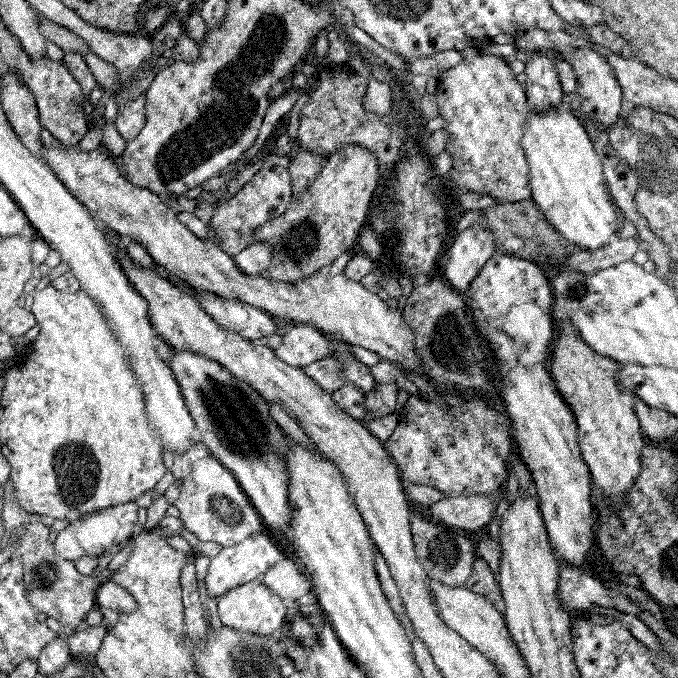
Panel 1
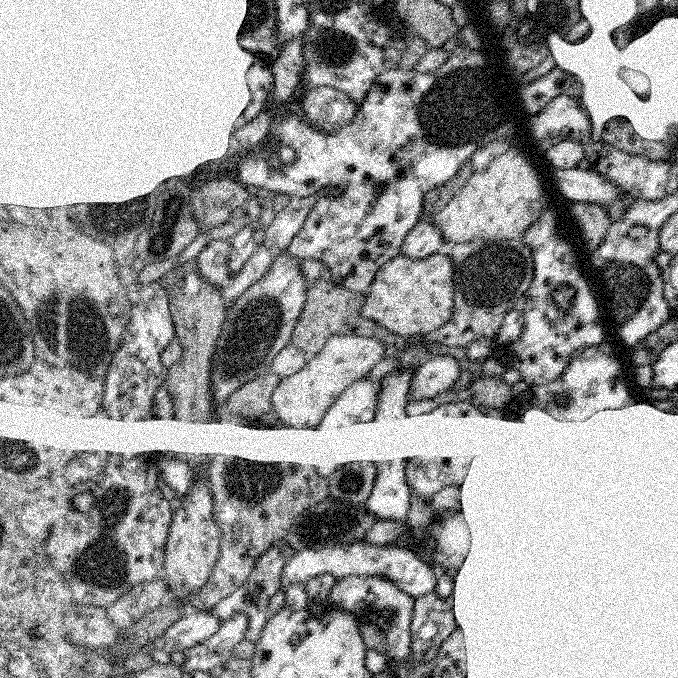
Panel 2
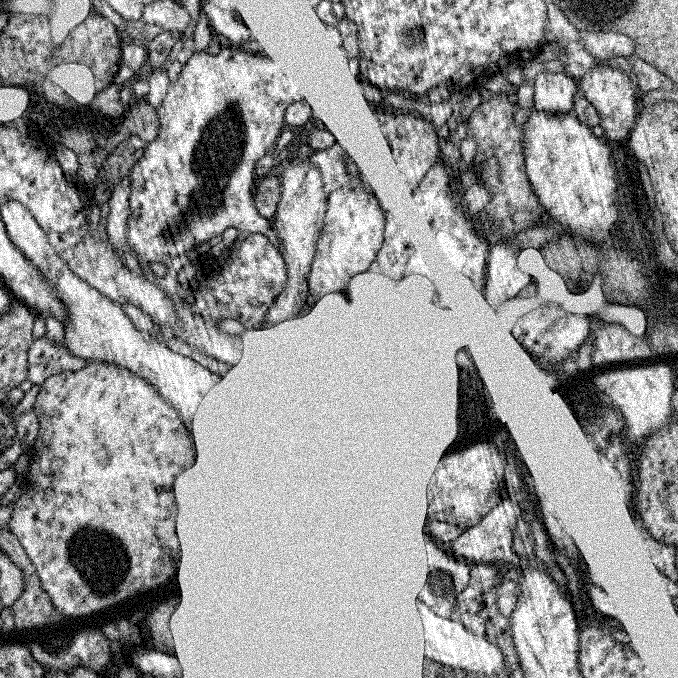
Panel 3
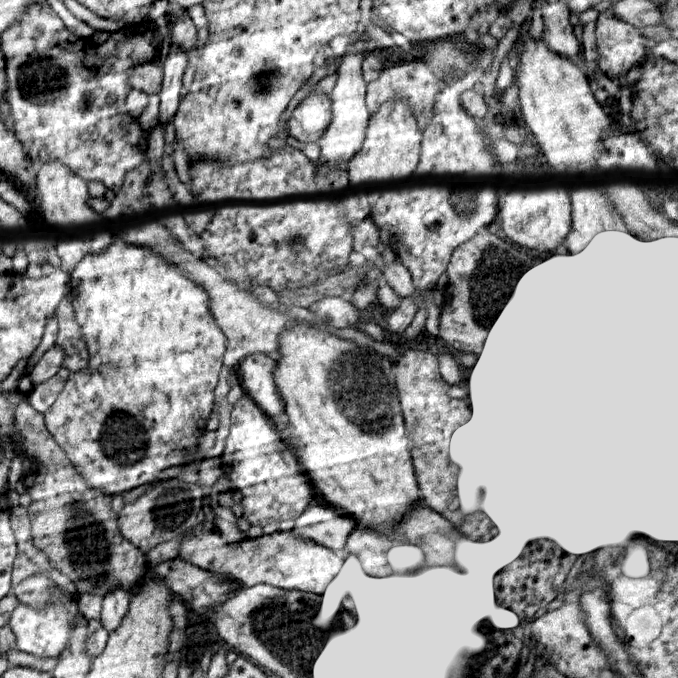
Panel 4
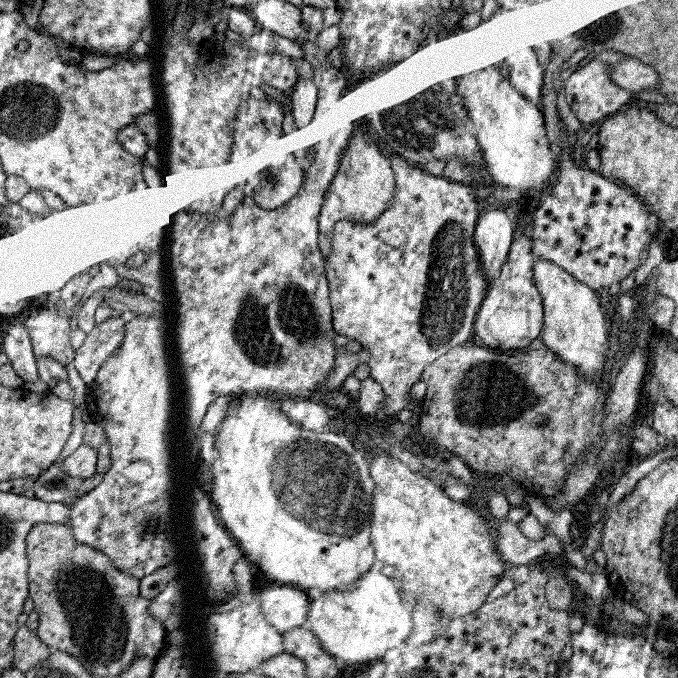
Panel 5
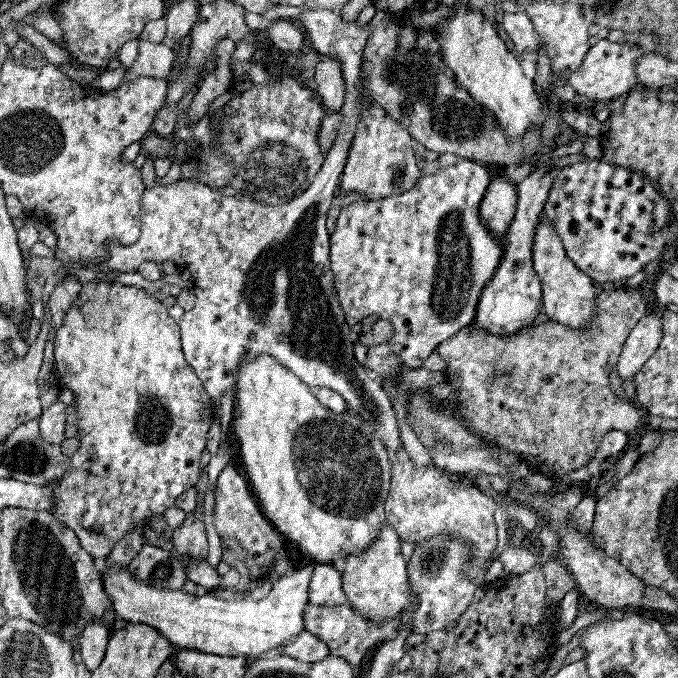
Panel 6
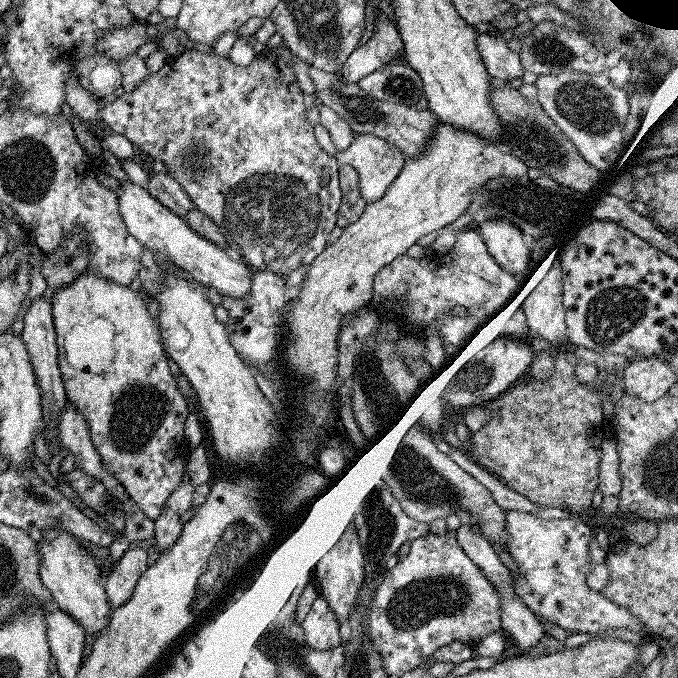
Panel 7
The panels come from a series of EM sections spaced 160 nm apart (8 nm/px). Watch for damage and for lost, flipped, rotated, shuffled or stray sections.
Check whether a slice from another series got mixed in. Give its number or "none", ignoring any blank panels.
2

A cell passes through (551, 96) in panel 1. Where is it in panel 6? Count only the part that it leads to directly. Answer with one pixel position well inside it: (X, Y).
(518, 27)

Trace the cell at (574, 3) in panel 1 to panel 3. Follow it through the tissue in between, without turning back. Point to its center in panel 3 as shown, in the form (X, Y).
(605, 46)

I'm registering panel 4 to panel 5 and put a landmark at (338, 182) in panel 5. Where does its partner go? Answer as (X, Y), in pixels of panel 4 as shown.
(375, 119)

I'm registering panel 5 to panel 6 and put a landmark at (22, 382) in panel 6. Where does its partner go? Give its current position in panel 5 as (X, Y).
(58, 408)

